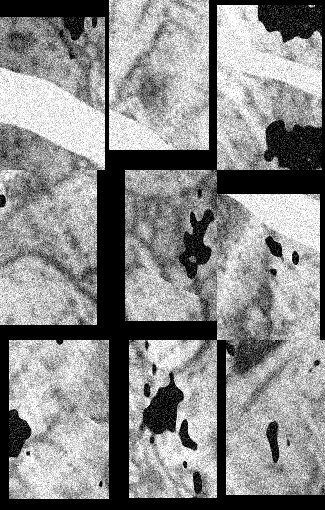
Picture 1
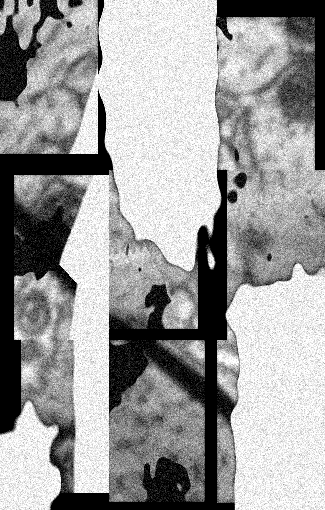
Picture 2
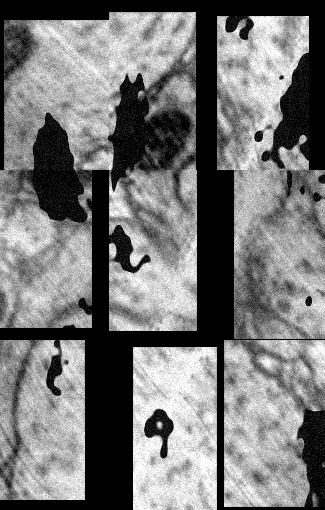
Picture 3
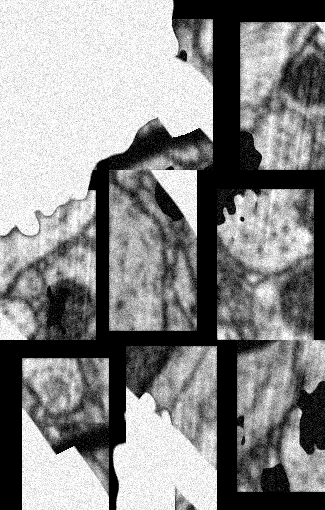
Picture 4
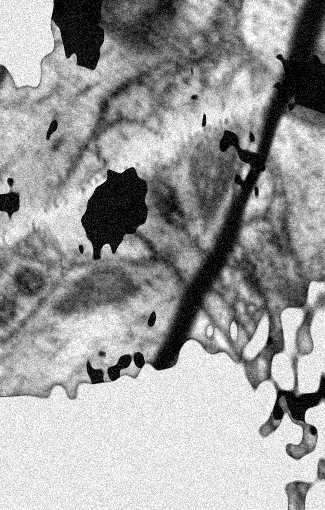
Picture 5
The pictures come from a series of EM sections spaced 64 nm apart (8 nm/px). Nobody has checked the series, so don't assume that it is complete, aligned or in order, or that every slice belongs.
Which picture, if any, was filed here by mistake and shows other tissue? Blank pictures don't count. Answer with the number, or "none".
none

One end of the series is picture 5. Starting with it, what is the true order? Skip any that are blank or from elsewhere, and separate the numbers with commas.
5, 4, 3, 2, 1

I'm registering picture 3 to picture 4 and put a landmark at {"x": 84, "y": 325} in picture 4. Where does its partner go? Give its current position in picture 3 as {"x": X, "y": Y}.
{"x": 178, "y": 158}

